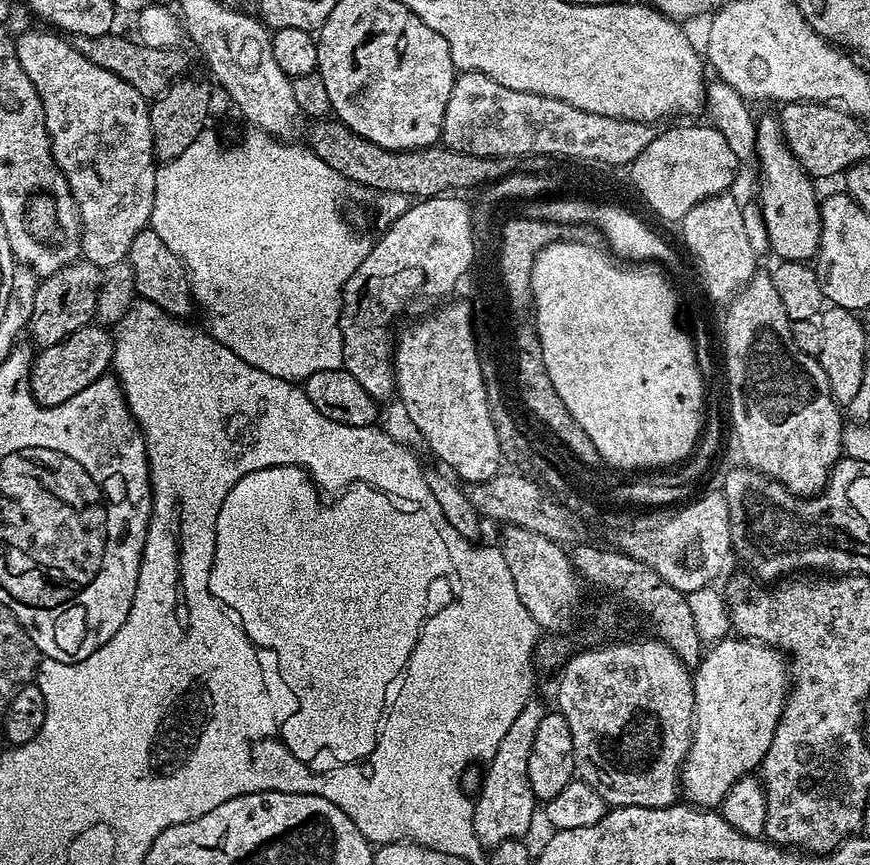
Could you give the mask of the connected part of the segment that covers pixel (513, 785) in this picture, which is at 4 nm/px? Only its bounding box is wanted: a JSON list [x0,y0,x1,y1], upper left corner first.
[472,698,546,849]

